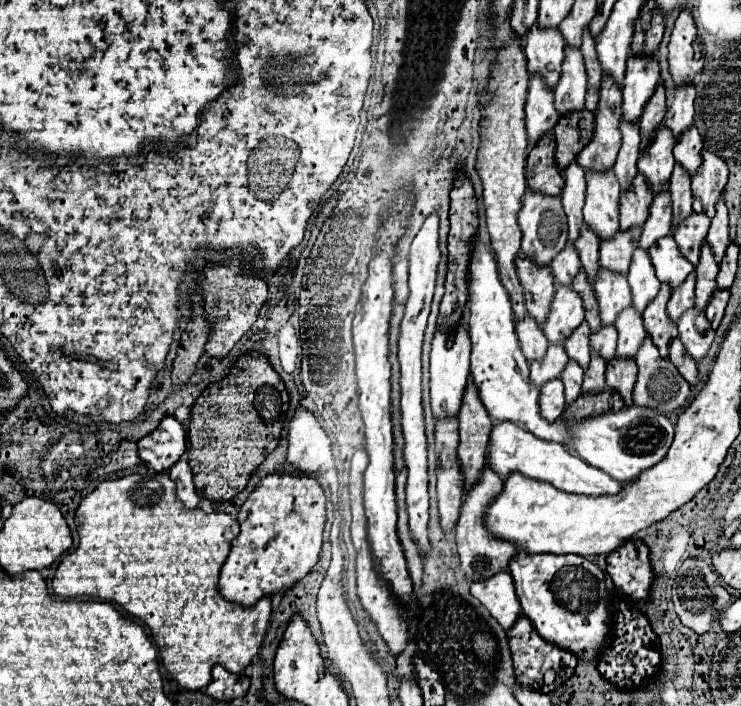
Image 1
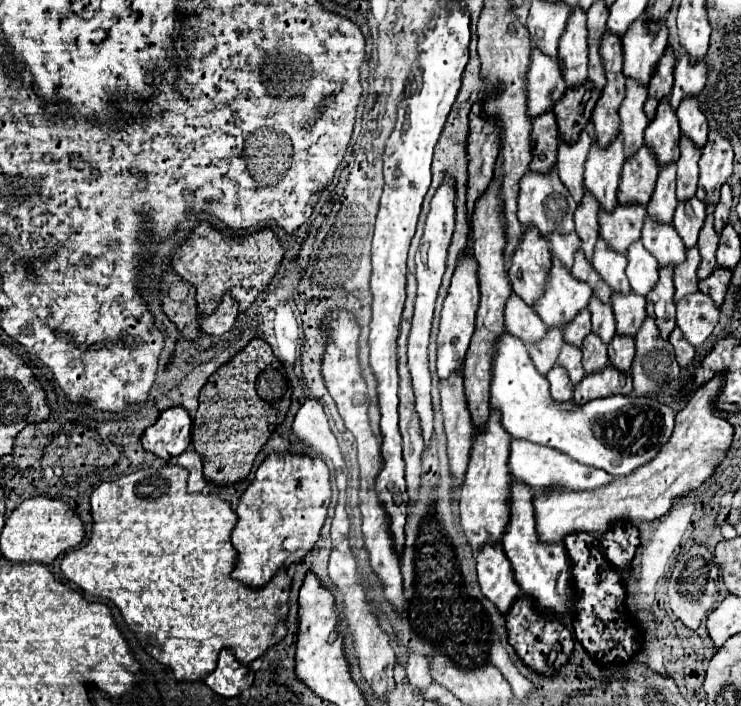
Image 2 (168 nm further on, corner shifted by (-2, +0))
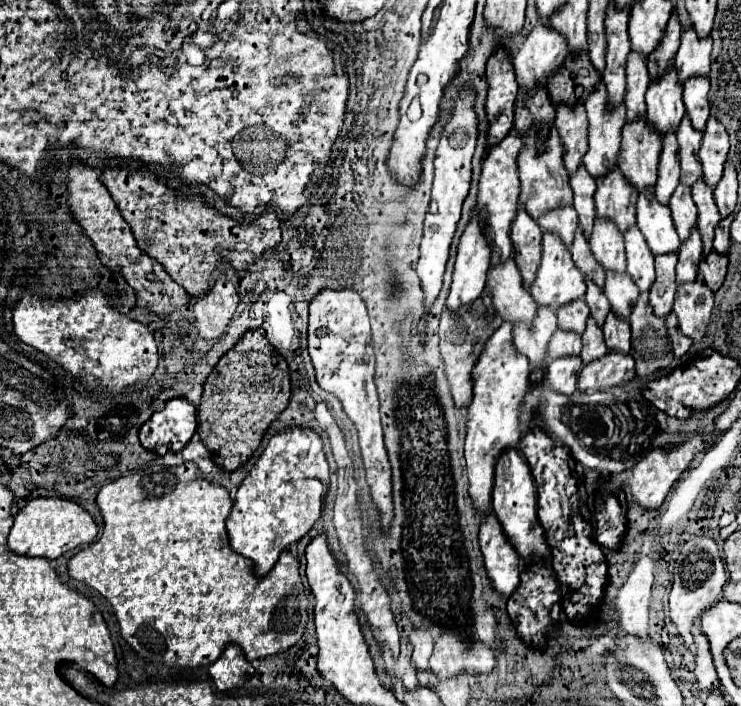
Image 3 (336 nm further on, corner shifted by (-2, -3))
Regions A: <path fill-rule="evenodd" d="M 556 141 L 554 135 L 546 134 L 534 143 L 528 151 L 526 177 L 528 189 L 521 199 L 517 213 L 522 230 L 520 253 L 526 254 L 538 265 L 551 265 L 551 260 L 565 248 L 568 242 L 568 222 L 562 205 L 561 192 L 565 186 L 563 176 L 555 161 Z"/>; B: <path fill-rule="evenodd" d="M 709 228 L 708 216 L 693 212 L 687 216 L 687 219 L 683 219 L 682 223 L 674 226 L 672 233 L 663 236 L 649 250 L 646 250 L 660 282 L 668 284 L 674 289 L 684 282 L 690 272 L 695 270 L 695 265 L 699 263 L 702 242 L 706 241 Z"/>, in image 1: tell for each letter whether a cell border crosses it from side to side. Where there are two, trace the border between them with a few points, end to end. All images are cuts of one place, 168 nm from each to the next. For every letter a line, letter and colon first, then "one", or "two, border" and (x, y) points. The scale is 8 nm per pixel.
A: two, border (528, 189), (542, 194), (559, 195)
B: two, border (672, 233), (671, 235), (678, 250), (694, 266)

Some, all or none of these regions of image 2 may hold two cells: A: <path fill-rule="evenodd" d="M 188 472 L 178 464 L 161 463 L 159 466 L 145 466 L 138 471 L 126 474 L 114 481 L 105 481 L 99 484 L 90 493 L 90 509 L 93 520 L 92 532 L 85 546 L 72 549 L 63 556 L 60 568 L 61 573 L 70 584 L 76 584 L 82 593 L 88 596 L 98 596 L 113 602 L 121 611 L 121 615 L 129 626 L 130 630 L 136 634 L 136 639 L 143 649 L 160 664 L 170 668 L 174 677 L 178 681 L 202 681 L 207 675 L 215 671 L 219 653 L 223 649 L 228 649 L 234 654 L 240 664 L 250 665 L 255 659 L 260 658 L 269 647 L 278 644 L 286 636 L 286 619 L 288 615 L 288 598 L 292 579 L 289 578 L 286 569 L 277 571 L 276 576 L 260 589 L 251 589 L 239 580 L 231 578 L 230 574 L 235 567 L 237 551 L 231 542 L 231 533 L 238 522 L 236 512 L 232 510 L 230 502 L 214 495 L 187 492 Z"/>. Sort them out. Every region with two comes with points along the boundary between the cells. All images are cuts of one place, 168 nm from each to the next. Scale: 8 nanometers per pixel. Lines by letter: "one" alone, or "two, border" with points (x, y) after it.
A: one

